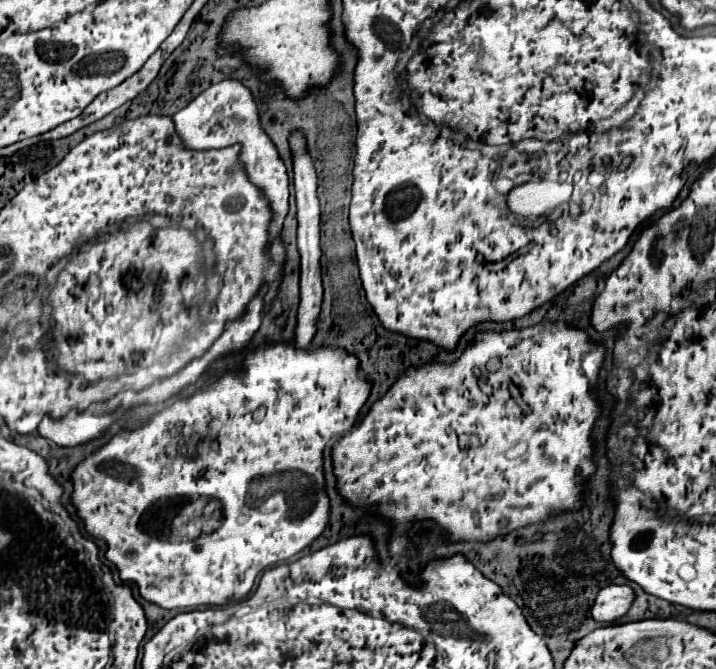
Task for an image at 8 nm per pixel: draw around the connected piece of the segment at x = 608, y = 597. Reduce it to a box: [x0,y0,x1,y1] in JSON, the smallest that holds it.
[592,586,634,622]

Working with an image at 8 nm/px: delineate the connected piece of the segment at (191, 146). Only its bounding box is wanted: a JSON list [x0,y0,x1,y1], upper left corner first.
[172,80,288,242]

